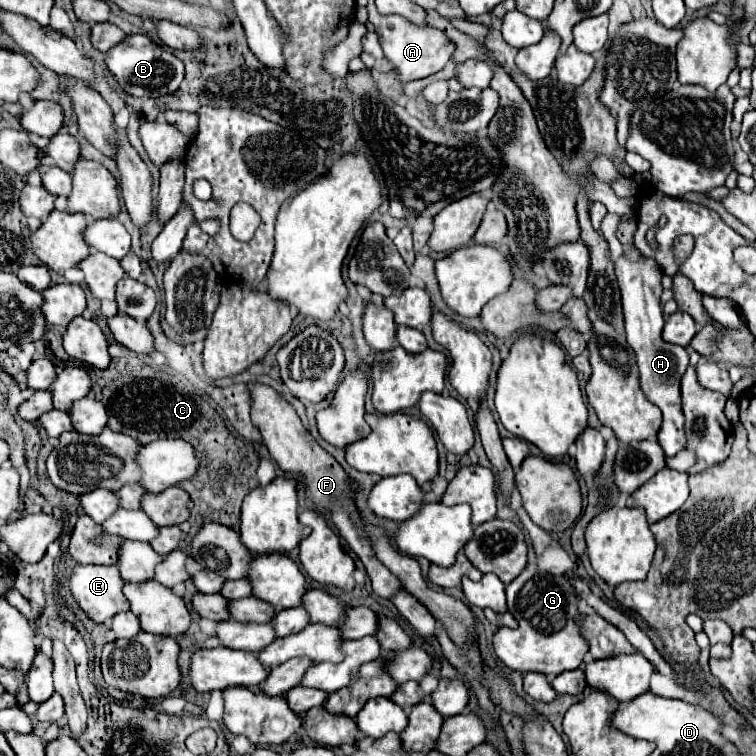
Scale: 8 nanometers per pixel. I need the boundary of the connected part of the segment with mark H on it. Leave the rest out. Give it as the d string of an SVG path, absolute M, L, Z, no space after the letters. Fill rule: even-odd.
M624 256L616 262L616 278L622 292L622 308L624 308L624 324L628 344L636 354L636 364L640 370L640 384L650 402L654 402L662 410L662 426L658 430L658 444L662 446L666 456L674 456L684 450L684 414L680 408L680 380L688 366L688 354L682 346L672 346L662 340L660 332L664 326L662 306L660 306L660 268L654 260L644 258L642 264L632 264Z

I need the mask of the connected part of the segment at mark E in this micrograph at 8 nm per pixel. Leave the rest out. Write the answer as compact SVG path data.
M76 564L68 584L76 604L96 624L102 624L114 614L128 610L128 600L122 594L124 580L116 572L116 566Z

